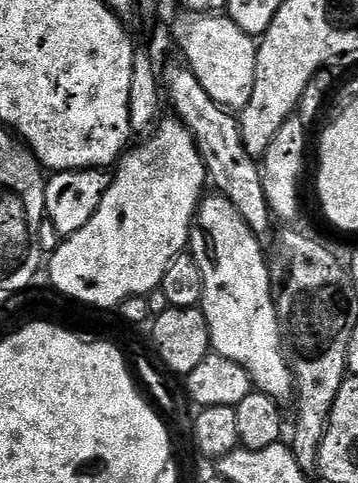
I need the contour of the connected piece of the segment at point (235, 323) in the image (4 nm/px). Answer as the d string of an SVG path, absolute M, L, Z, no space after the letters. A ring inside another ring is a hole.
M215 193L204 198L198 209L195 211L195 219L191 222L191 242L189 244L189 253L197 261L197 266L201 269L201 277L203 278L203 301L201 310L205 321L209 325L209 333L211 334L211 351L221 357L229 357L229 361L237 361L237 365L241 365L249 373L252 384L258 390L271 395L274 399L287 401L292 398L293 392L296 390L295 376L291 373L291 365L285 354L283 345L283 330L279 327L279 318L277 317L277 309L275 308L275 296L271 289L271 268L269 266L268 256L263 256L264 244L255 236L253 229L249 229L249 225L245 225L245 217L241 217L241 213L237 213L237 209L230 201L224 199L222 195Z

